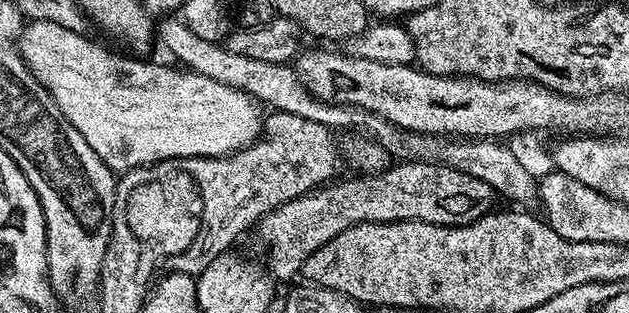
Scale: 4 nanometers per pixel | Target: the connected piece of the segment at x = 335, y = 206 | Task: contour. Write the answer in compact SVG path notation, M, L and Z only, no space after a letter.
M399 161L382 171L363 173L355 178L359 179L340 178L330 185L308 191L306 195L291 199L285 205L273 209L255 224L253 228L255 243L263 250L262 262L272 280L280 281L279 279L291 279L294 275L298 276L310 255L317 253L321 245L333 241L337 233L345 233L345 229L353 225L396 223L416 219L426 223L436 223L442 227L464 227L488 214L492 210L491 202L497 199L496 191L489 185L485 185L485 181L477 181L477 177L469 177L469 173L443 167L440 163Z

